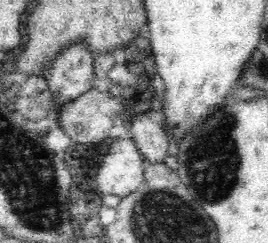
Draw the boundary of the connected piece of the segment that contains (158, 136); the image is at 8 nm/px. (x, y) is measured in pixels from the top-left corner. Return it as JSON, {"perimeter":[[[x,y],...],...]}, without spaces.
{"perimeter":[[[138,112],[131,122],[129,131],[132,138],[144,153],[147,161],[159,161],[164,159],[168,152],[168,142],[170,142],[169,131],[162,125],[157,112]]]}

